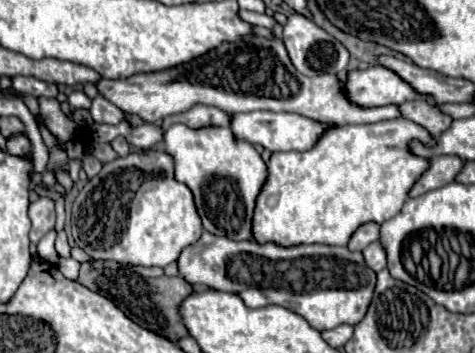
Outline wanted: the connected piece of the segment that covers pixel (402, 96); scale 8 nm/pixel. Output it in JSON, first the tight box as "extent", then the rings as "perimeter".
{"extent":[344,65,430,107],"perimeter":[[[380,65],[364,71],[348,71],[344,91],[348,91],[348,99],[352,99],[352,103],[360,103],[360,107],[382,107],[398,105],[410,99],[430,99],[426,95],[418,95],[396,73]]]}

